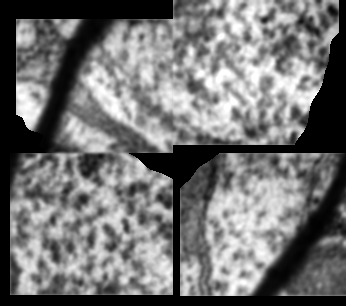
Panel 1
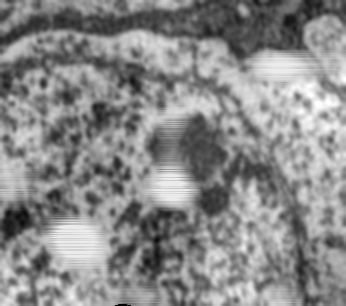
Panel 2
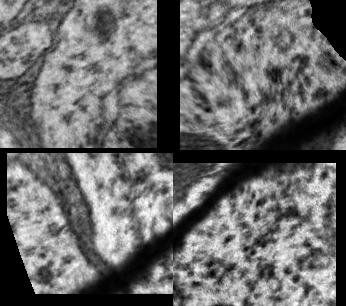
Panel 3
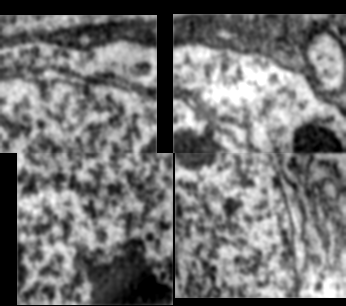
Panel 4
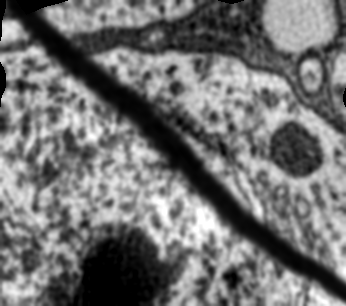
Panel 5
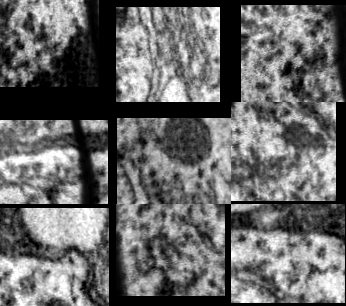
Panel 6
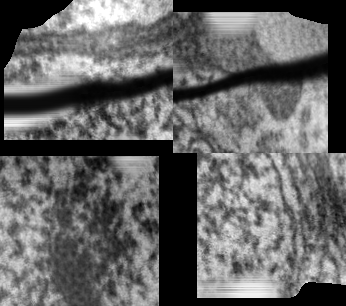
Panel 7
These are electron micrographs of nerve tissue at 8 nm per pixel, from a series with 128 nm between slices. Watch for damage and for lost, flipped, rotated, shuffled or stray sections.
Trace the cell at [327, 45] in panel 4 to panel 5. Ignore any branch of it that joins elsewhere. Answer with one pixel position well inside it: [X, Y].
[311, 72]

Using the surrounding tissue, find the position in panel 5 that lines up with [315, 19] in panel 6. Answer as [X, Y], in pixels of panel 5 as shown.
[72, 95]

